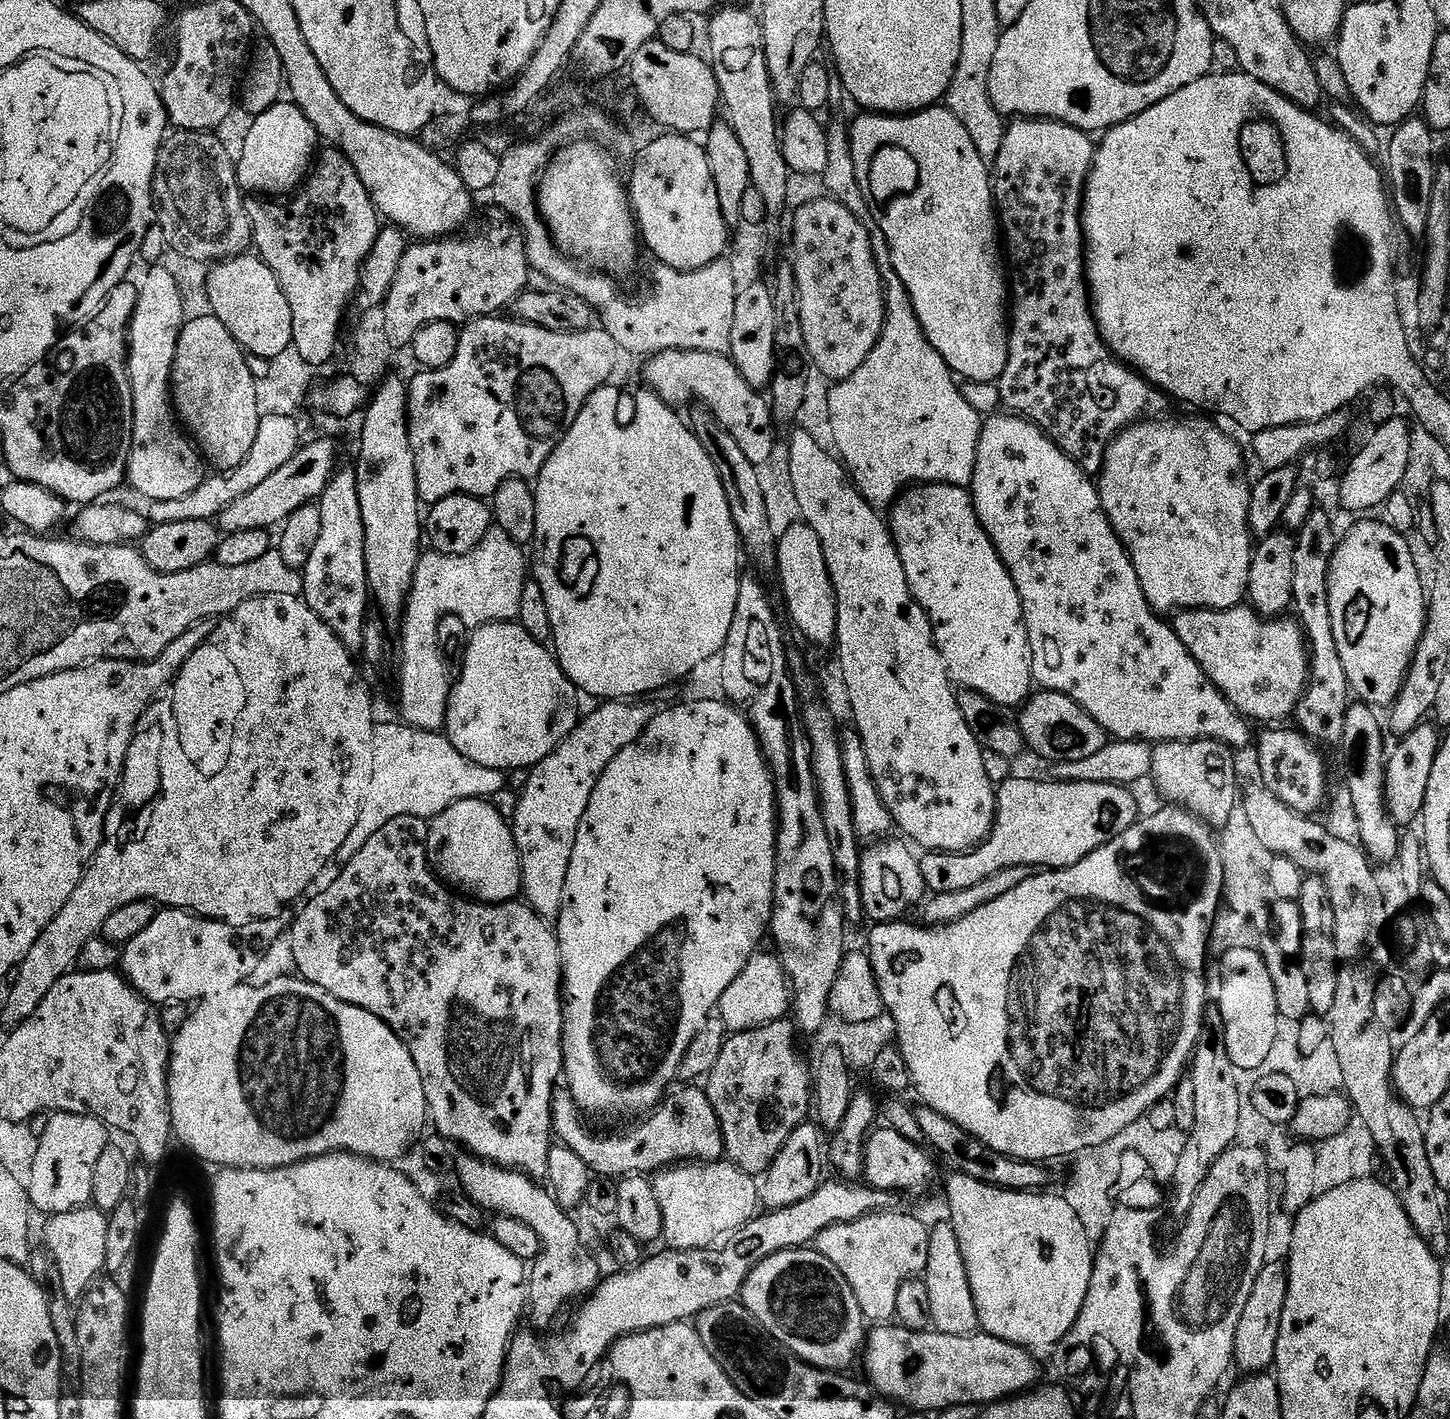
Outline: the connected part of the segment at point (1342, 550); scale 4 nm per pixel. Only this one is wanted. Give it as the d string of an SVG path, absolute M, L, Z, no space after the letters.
M1364 518L1360 521L1361 524L1356 524L1352 529L1349 530L1348 533L1343 533L1342 539L1336 545L1336 553L1332 555L1332 561L1330 562L1330 574L1328 575L1328 597L1330 598L1330 618L1334 622L1334 642L1338 642L1338 658L1342 658L1342 667L1346 669L1346 678L1348 679L1348 687L1354 693L1355 699L1359 701L1359 703L1367 704L1369 708L1373 710L1381 710L1380 708L1384 708L1383 710L1391 709L1392 703L1398 698L1398 694L1402 690L1402 686L1404 685L1404 679L1406 678L1406 674L1408 673L1408 667L1410 666L1410 662L1414 658L1414 650L1418 646L1418 642L1422 638L1422 634L1424 633L1424 610L1426 607L1426 584L1422 579L1420 581L1420 568L1416 565L1416 560L1412 557L1412 548L1410 545L1404 541L1405 533L1403 531L1397 530L1392 527L1391 524L1387 522L1381 522L1379 524L1376 520L1366 520L1370 518Z

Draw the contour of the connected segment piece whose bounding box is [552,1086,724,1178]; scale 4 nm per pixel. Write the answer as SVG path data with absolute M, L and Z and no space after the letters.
M557 1086L552 1095L552 1135L559 1143L561 1140L568 1147L565 1149L569 1153L588 1164L590 1172L600 1178L652 1174L677 1162L721 1159L724 1156L724 1135L718 1122L718 1114L714 1114L714 1106L710 1106L707 1091L700 1086L684 1086L681 1092L675 1092L673 1091L647 1119L640 1122L645 1124L638 1125L633 1132L628 1132L625 1136L614 1137L601 1150L599 1156L591 1130L580 1121L582 1113L572 1101L572 1093L567 1087Z

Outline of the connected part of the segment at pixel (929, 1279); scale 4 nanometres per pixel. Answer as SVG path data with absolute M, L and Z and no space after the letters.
M944 1222L928 1233L928 1264L922 1279L930 1290L930 1314L935 1331L967 1336L980 1328L978 1310L974 1306L974 1294L970 1290L966 1262L962 1258L962 1246L958 1244L958 1234L951 1223Z

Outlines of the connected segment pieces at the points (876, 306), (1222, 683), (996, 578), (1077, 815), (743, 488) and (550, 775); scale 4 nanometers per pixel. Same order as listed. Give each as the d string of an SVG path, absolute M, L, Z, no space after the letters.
M823 198L813 204L804 204L792 220L792 257L790 263L796 274L796 289L800 295L802 334L806 338L806 350L811 367L828 379L839 382L850 378L866 358L882 335L886 318L884 305L884 276L880 273L874 250L870 246L869 225L846 210L836 200Z
M1248 606L1224 612L1201 608L1175 613L1174 627L1212 685L1241 716L1255 722L1289 719L1295 713L1308 685L1310 659L1304 629L1295 619L1265 618Z
M949 484L913 486L892 505L890 515L892 540L902 558L906 582L930 622L948 679L961 689L982 694L997 709L1019 709L1034 692L1024 611L1018 590L978 518L971 491Z
M1009 778L999 785L998 788L998 807L996 809L996 821L992 824L992 832L988 835L988 839L979 845L975 850L969 851L967 854L961 855L959 858L942 858L939 852L928 852L919 857L920 873L924 879L925 889L932 894L950 894L958 890L966 890L972 886L978 886L988 876L998 874L1000 870L1007 868L1027 868L1029 870L1055 870L1058 868L1069 868L1078 862L1082 862L1086 857L1100 851L1102 846L1106 846L1114 838L1118 838L1128 829L1129 826L1135 824L1138 819L1136 813L1136 800L1131 796L1127 787L1118 784L1099 784L1098 782L1051 782L1047 784L1044 780L1015 780Z
M703 406L693 407L690 427L692 433L702 442L702 450L706 450L710 462L714 462L714 470L718 470L718 478L722 478L722 490L726 490L726 498L730 502L730 514L734 514L734 526L742 541L743 551L761 568L761 573L776 572L777 533L772 533L772 520L768 517L768 500L764 497L764 484L760 481L761 469L742 454L742 446L734 442L734 437L720 425L720 419Z
M604 702L592 713L585 715L576 729L565 738L541 764L527 773L528 781L524 784L524 793L516 804L516 817L511 817L512 833L520 855L522 870L522 896L542 919L555 922L560 918L564 891L566 890L566 870L570 870L570 854L574 854L574 838L578 838L578 826L590 794L594 794L596 780L610 766L610 762L626 746L630 746L644 732L644 727L651 722L654 708L648 702L640 705L624 705L621 702Z

